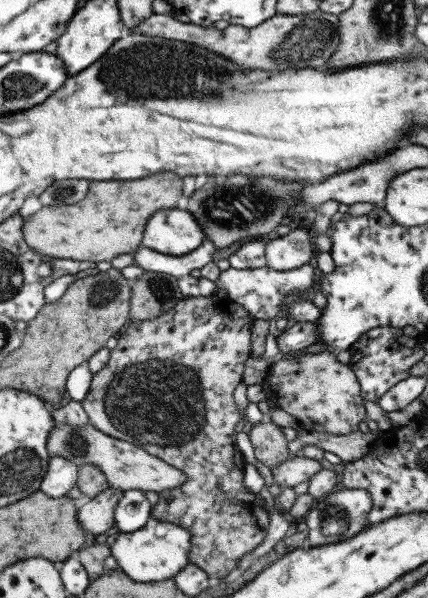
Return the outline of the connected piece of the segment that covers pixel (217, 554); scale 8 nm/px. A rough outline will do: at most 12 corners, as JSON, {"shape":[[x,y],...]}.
{"shape":[[228,296],[133,319],[89,423],[186,473],[151,518],[214,582],[268,534],[232,393],[254,318]]}

